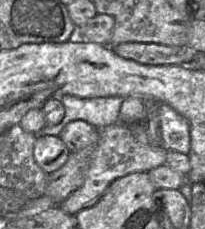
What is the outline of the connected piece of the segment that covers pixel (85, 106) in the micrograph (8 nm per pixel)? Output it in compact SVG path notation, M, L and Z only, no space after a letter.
M64 95L61 101L65 107L63 120L56 125L45 125L38 135L59 136L63 128L74 120L83 120L99 131L119 123L119 111L123 102L122 97L79 98Z

